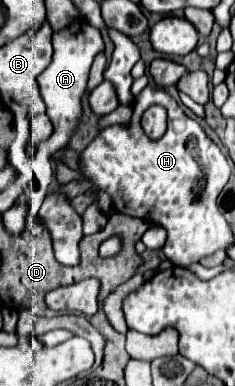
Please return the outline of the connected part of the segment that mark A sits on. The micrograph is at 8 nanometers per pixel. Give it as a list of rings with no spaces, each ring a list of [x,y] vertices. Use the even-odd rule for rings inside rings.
[[[84,17],[70,23],[64,31],[54,33],[52,43],[54,43],[52,63],[38,77],[42,99],[46,103],[46,113],[54,125],[54,133],[46,141],[38,143],[38,147],[36,147],[36,161],[42,161],[42,163],[50,163],[50,157],[58,149],[66,147],[68,141],[72,139],[74,131],[78,129],[80,117],[82,117],[82,97],[84,97],[86,87],[88,87],[90,65],[94,61],[94,55],[104,49],[104,41],[102,41],[100,31],[90,27],[84,21]]]

